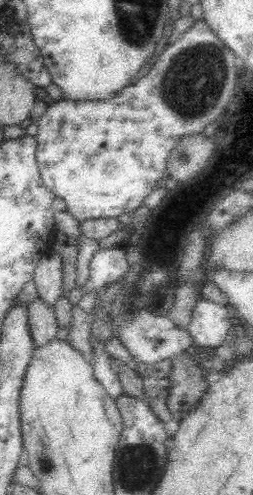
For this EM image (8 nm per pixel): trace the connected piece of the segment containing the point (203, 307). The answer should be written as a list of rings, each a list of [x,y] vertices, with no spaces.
[[[203,297],[197,302],[188,324],[194,346],[201,350],[203,347],[223,344],[228,330],[232,328],[232,320],[225,304],[215,304]]]

